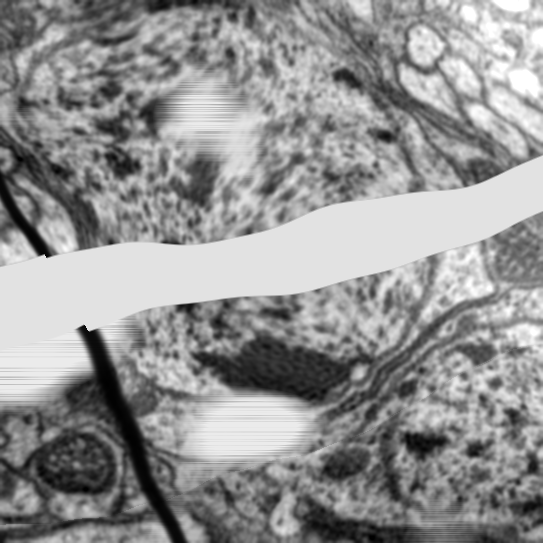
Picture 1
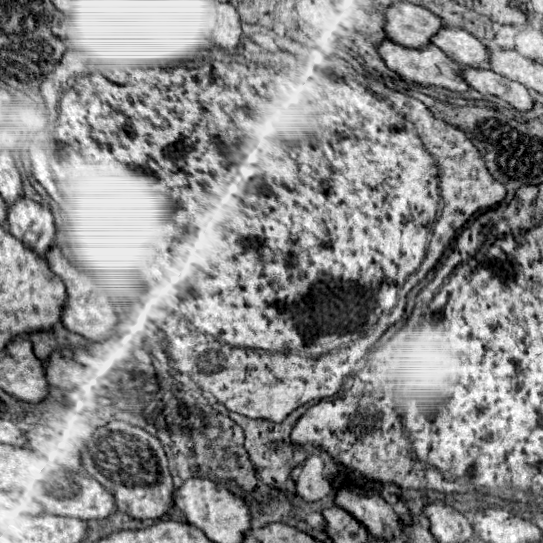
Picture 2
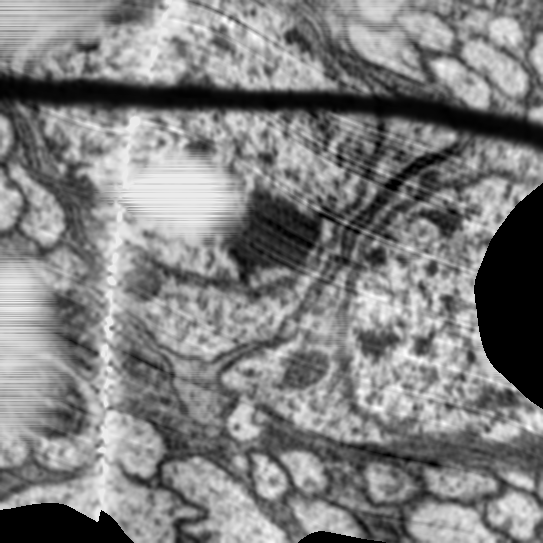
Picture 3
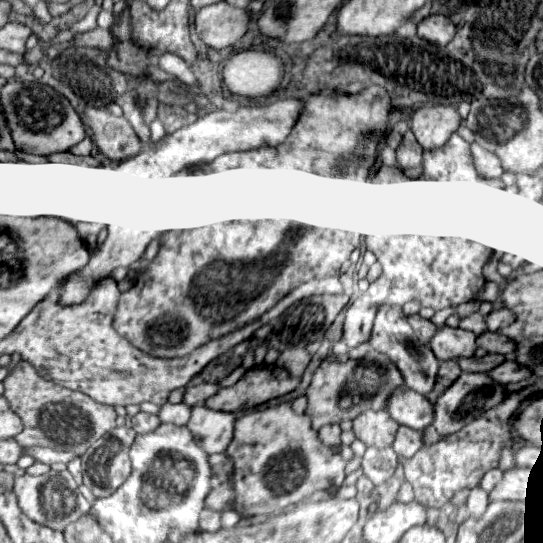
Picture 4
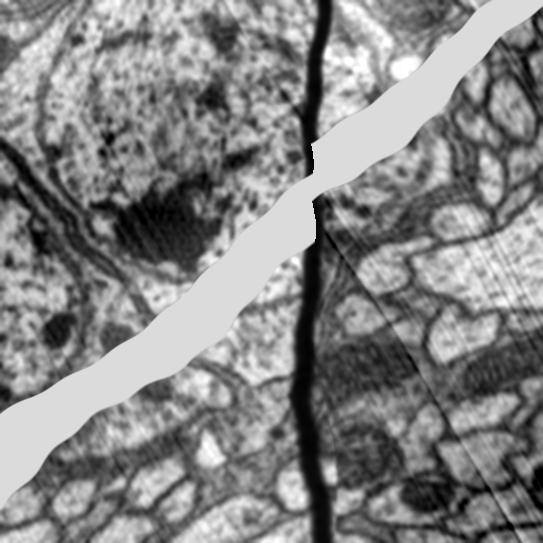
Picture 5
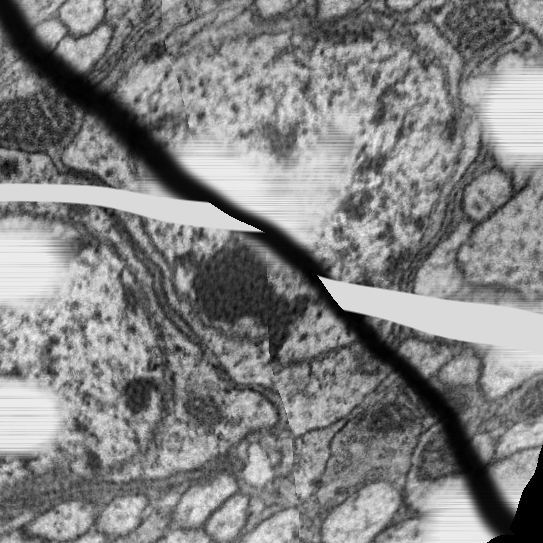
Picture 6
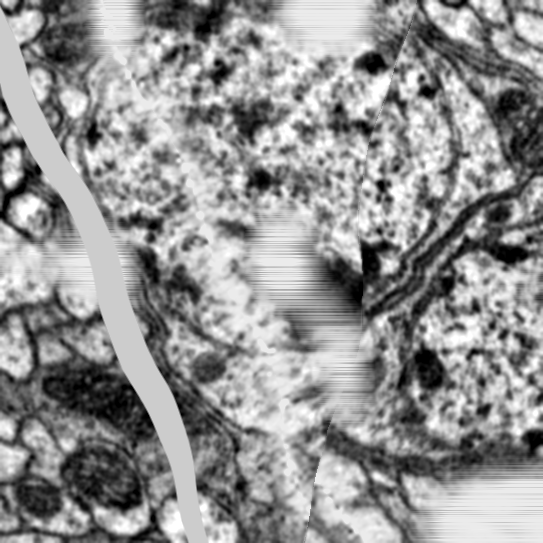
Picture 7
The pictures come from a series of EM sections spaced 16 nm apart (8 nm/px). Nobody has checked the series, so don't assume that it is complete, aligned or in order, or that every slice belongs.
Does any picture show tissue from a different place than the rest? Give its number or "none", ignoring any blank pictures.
4

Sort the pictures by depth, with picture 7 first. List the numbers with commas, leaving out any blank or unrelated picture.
7, 5, 6, 2, 1, 3

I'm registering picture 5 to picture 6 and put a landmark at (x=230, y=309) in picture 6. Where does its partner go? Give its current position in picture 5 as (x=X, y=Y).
(x=154, y=251)

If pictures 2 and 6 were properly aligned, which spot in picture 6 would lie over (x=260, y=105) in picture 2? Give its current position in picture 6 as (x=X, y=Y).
(x=244, y=85)

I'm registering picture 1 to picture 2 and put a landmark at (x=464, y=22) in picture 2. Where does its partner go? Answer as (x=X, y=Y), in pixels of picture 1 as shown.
(x=462, y=48)

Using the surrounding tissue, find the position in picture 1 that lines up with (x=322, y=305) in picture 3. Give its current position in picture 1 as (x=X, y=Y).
(x=332, y=427)

